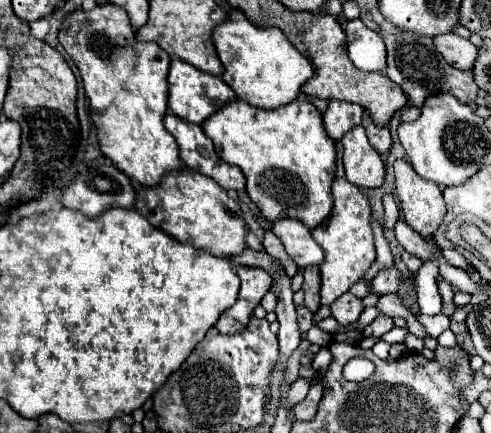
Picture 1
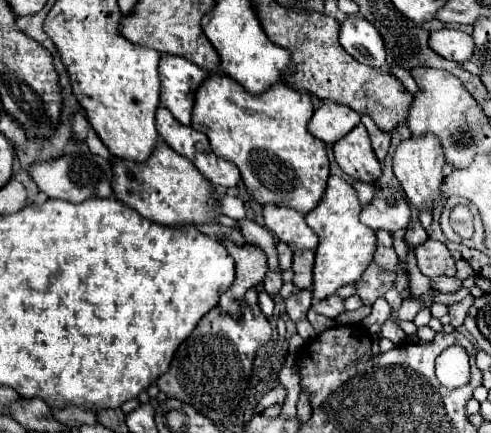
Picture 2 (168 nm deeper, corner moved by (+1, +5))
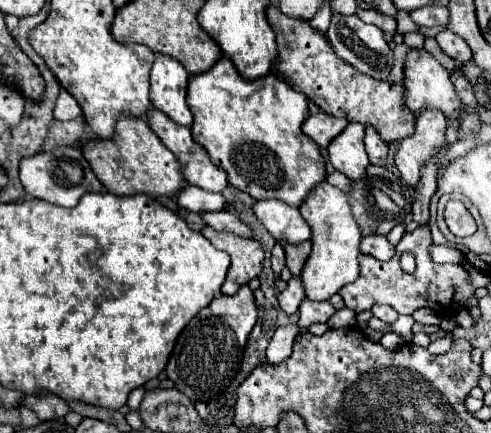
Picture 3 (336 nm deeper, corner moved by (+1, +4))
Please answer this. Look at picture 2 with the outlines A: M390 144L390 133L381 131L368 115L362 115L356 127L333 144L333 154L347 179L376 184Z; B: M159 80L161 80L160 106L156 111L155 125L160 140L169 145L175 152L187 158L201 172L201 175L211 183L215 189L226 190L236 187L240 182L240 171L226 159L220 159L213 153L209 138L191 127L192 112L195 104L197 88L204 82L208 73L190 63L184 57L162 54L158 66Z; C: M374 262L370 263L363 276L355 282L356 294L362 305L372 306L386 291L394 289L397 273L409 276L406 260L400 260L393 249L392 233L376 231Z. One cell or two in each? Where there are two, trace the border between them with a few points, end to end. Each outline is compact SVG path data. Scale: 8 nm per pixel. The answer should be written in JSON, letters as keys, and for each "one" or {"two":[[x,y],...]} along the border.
{"A":{"two":[[360,121],[368,132],[373,154],[381,163]]},"B":{"two":[[160,106],[164,106],[182,124],[189,126]]},"C":{"two":[[399,259],[396,266],[392,269],[373,262]]}}

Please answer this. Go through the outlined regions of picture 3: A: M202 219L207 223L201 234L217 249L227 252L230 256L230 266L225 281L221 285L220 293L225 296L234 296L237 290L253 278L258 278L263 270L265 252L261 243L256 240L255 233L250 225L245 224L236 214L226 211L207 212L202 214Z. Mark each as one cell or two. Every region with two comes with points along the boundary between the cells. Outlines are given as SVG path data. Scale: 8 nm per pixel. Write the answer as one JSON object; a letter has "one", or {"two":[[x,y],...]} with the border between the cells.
{"A":{"two":[[207,225],[218,230],[232,232],[240,237],[255,239]]}}

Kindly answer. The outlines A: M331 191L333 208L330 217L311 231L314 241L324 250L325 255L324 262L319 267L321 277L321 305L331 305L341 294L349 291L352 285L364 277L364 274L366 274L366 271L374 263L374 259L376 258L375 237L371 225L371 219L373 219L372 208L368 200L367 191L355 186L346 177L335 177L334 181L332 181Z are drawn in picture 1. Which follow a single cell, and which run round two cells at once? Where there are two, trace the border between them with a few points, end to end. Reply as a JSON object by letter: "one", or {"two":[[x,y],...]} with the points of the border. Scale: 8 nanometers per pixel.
{"A":"one"}

